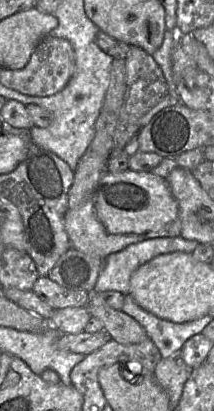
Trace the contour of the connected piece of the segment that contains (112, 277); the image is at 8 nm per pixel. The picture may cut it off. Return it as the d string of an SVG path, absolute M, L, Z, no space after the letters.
M180 235L131 244L105 259L92 292L118 291L129 295L131 276L140 266L159 255L172 252L192 253L198 245L197 241L186 240Z

